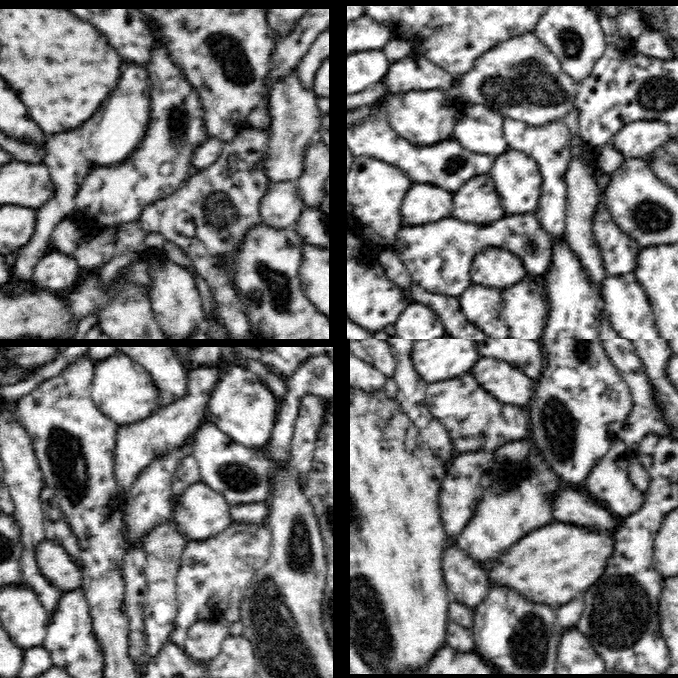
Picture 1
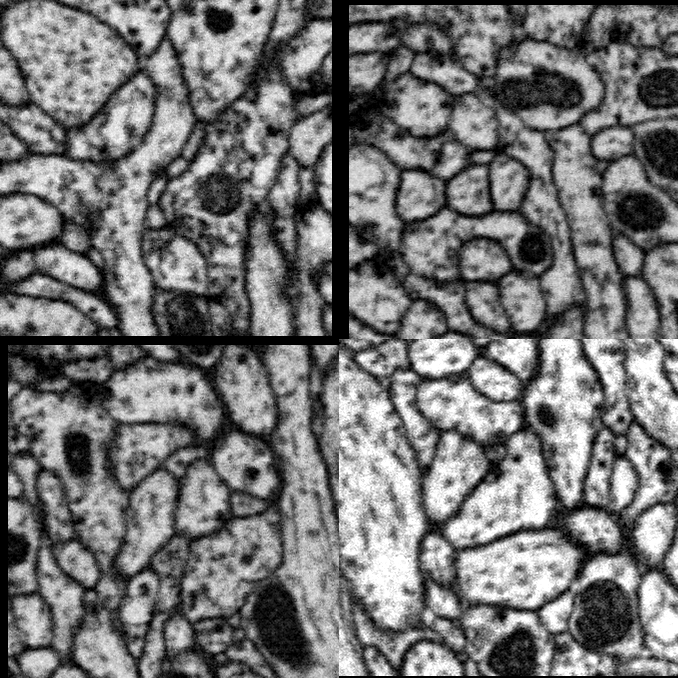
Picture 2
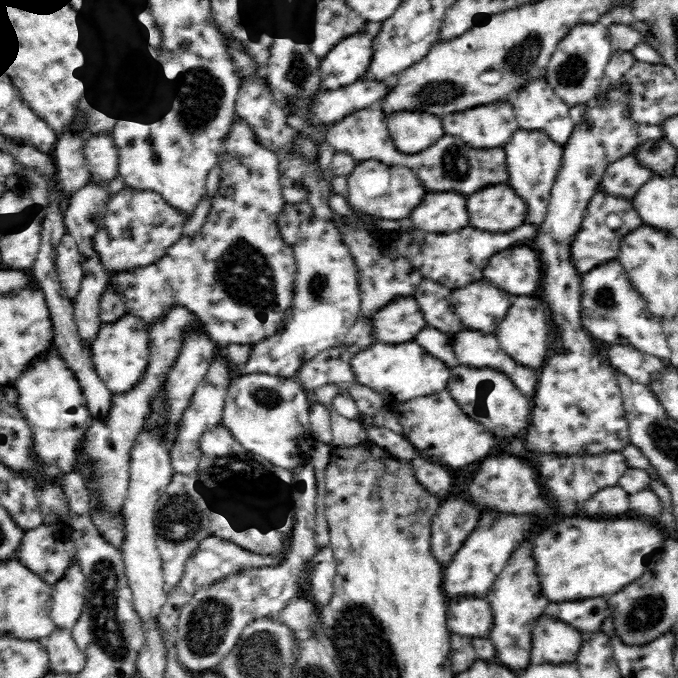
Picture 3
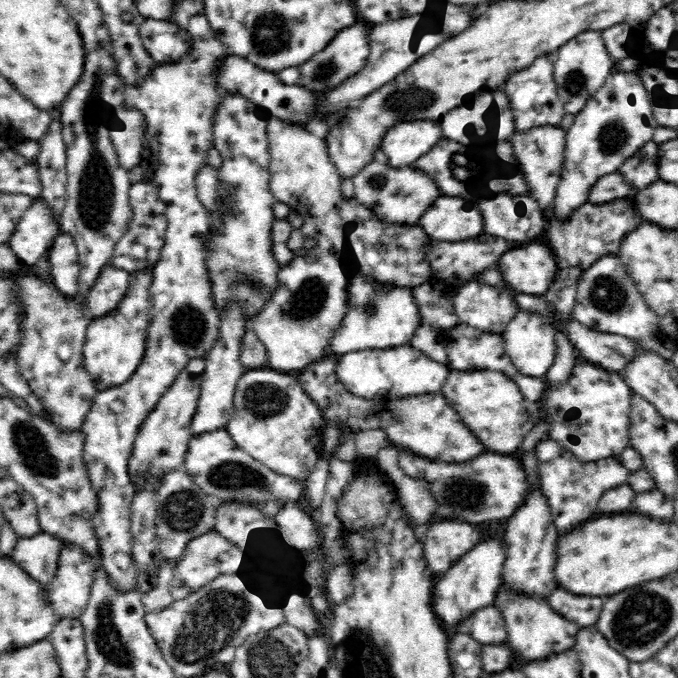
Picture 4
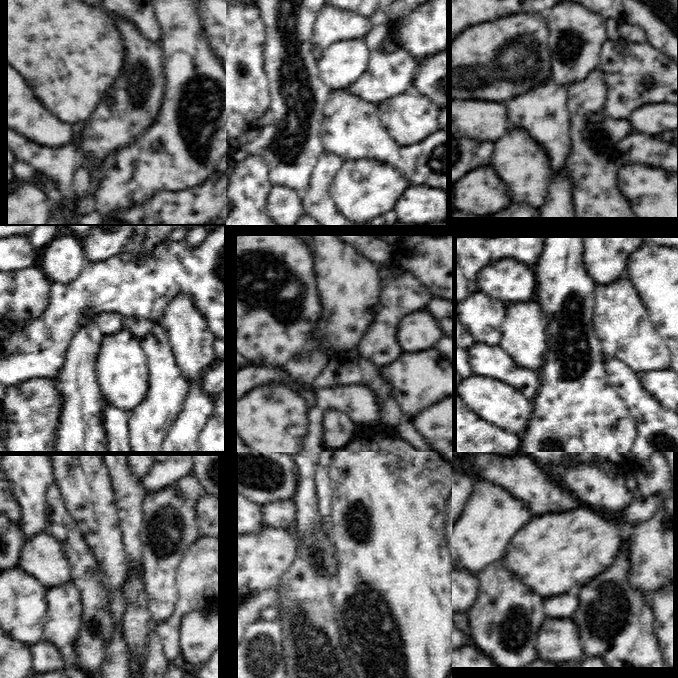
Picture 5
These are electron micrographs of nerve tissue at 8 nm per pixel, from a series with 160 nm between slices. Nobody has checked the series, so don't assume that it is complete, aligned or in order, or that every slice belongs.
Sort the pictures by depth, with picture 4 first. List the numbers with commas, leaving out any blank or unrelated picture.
4, 3, 5, 1, 2

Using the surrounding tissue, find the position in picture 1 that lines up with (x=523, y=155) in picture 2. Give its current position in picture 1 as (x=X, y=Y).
(x=522, y=157)

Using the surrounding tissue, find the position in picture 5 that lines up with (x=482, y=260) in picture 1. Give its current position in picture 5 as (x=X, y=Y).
(x=479, y=265)

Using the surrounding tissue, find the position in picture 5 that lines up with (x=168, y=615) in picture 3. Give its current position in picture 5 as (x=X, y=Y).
(x=160, y=618)

